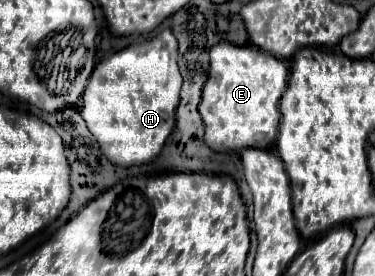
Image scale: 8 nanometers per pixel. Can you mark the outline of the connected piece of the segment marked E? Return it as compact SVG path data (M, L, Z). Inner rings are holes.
M221 42L211 48L209 78L203 88L199 114L205 122L205 142L215 152L239 152L243 148L269 148L277 138L277 124L281 120L279 100L287 88L287 66L283 60L277 60L271 54L255 50L255 46L231 46Z

